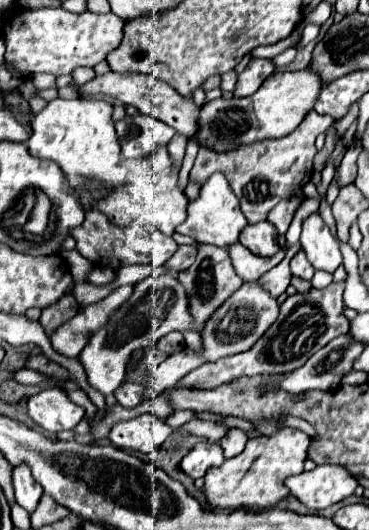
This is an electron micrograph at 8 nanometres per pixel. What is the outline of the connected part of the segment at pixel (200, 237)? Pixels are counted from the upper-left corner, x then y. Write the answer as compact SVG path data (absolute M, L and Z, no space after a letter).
M213 173L207 179L207 185L201 187L201 193L195 201L187 207L187 219L177 227L177 233L193 237L197 243L209 243L217 247L227 247L239 241L241 229L247 225L247 219L243 217L239 209L239 201L233 195L227 179L223 173Z

